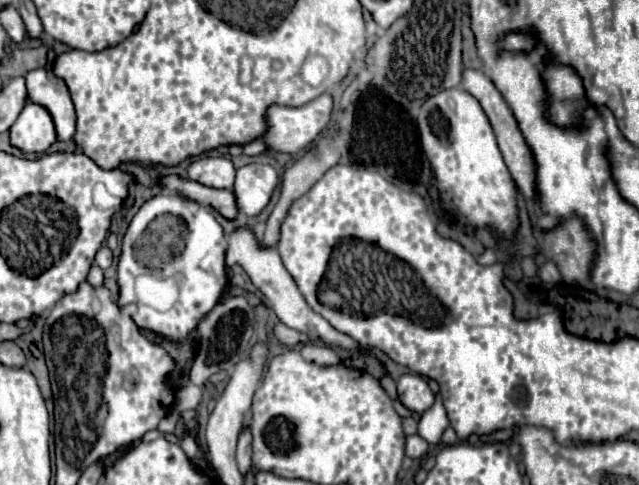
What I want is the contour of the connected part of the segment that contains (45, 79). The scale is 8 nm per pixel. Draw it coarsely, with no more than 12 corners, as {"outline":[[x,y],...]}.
{"outline":[[52,69],[26,75],[28,99],[44,105],[58,139],[76,131],[68,85]]}

